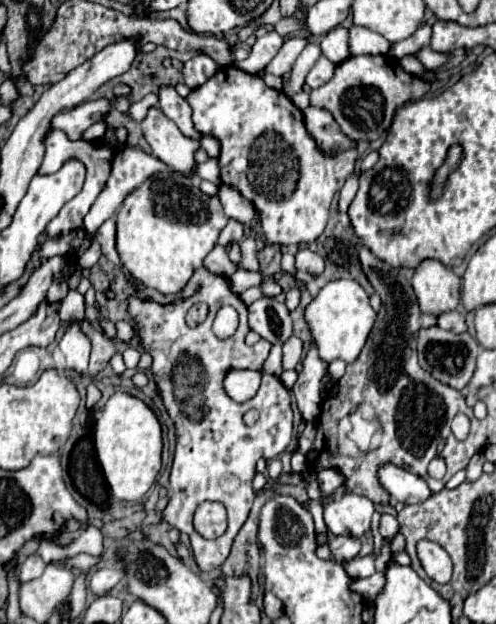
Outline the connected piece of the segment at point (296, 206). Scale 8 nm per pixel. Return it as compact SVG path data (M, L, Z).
M235 65L221 67L207 83L193 89L187 101L193 107L195 127L203 135L217 137L221 143L221 181L229 187L235 187L255 205L255 209L261 211L261 227L265 231L267 243L295 247L315 241L325 229L333 195L353 175L357 151L349 149L337 157L325 157L317 149L315 139L307 133L301 109L295 107L295 103L283 91L267 87L259 75L235 69Z

